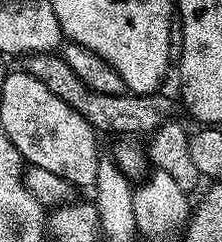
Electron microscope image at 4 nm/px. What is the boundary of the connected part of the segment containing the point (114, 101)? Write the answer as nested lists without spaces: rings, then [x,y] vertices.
[[[58,52],[29,53],[22,58],[22,68],[29,75],[33,75],[57,99],[69,103],[73,111],[77,111],[85,120],[90,123],[96,134],[103,133],[151,133],[154,129],[159,129],[175,113],[177,101],[174,96],[166,97],[163,91],[153,93],[138,94],[130,91],[124,91],[117,95],[101,95],[99,91],[93,91],[87,85],[81,83],[79,76],[65,63],[65,59]]]

